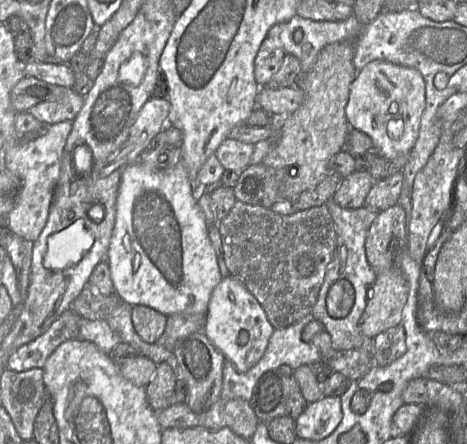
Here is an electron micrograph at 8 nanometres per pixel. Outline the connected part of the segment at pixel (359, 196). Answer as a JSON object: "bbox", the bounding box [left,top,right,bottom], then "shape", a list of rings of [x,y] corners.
{"bbox":[332,168,376,208],"shape":[[[358,168],[341,179],[332,199],[344,208],[362,207],[375,182],[376,179],[369,172]]]}

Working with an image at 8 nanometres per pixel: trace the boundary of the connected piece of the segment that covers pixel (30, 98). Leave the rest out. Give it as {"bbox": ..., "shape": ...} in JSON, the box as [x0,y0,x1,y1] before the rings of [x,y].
{"bbox":[10,76,84,125],"shape":[[[30,76],[18,81],[11,90],[10,98],[16,113],[29,113],[47,125],[72,121],[84,102],[84,97],[73,88],[50,84]]]}

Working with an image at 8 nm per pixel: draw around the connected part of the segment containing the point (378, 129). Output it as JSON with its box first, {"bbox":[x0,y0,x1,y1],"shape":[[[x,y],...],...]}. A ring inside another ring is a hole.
{"bbox":[345,60,425,171],"shape":[[[374,60],[357,72],[350,86],[345,111],[349,126],[367,134],[373,141],[374,150],[402,171],[418,137],[425,105],[425,82],[418,70],[384,60]]]}

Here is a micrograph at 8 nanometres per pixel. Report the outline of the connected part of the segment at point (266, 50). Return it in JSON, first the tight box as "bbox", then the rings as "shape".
{"bbox":[254,36,285,86],"shape":[[[268,36],[263,40],[254,62],[254,75],[260,86],[266,85],[282,65],[285,50]]]}

